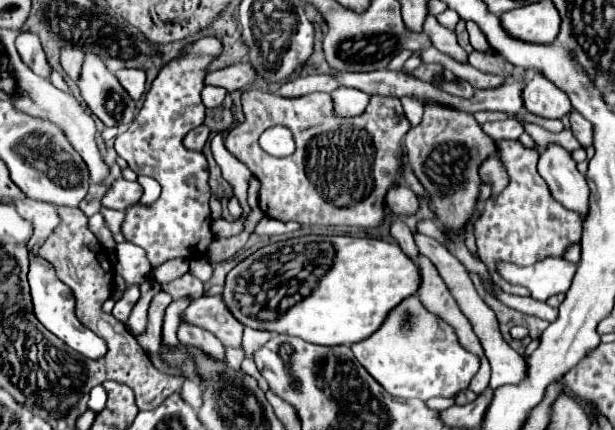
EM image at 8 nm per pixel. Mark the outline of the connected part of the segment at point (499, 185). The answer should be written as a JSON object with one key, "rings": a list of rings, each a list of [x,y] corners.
{"rings":[[[490,157],[488,161],[482,163],[480,177],[482,177],[482,181],[492,183],[492,193],[494,195],[500,195],[506,189],[508,181],[510,181],[508,173],[506,173],[506,167],[502,165],[502,161],[498,157]]]}

